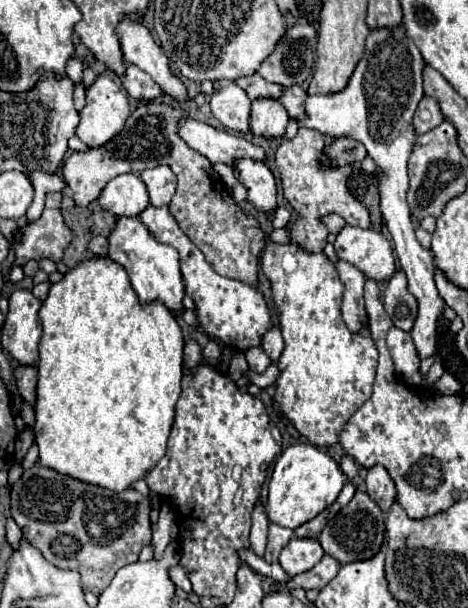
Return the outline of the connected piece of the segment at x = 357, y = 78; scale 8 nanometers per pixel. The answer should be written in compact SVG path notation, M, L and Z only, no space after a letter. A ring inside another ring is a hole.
M402 25L396 29L374 29L368 35L366 51L358 67L354 69L350 83L340 93L308 95L304 101L304 119L296 119L296 123L298 127L308 127L328 137L350 137L362 141L366 145L368 155L378 163L380 211L392 235L402 271L408 277L408 289L418 299L418 317L410 335L414 337L418 355L424 359L434 355L436 351L436 321L444 309L444 301L438 295L434 283L432 253L416 241L414 227L410 221L410 209L406 203L406 163L416 139L412 129L412 115L420 99L424 97L422 69L424 59Z

